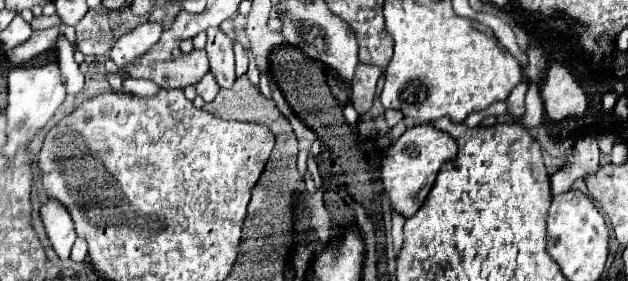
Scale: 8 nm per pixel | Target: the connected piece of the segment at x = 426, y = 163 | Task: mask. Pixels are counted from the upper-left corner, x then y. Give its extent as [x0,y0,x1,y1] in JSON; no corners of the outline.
[379,124,457,218]

